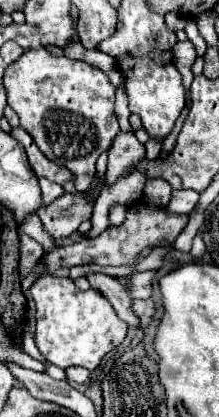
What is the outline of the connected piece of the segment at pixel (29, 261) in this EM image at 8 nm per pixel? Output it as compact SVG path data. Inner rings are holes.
M21 234L21 246L19 246L19 252L21 252L21 260L19 260L19 274L25 278L31 268L35 266L35 262L43 256L43 246L39 242L35 242L33 238L29 238L27 234Z

